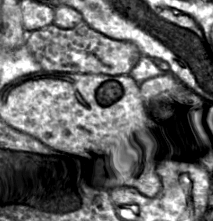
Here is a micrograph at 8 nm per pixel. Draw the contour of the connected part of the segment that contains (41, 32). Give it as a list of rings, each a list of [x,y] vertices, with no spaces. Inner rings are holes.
[[[85,22],[72,29],[48,25],[28,33],[24,45],[41,66],[42,71],[47,73],[129,75],[142,57],[134,43],[110,39],[90,28]]]

